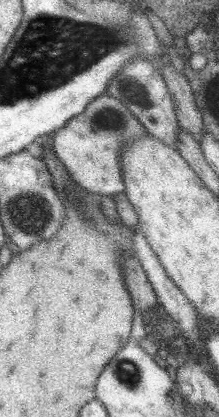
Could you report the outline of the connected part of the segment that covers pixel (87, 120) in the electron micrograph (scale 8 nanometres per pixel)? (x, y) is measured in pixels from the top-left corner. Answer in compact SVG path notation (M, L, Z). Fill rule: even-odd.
M101 94L99 97L95 97L93 101L89 101L89 104L83 109L83 112L75 115L63 127L53 132L54 146L52 152L64 165L68 177L81 189L97 197L113 195L114 193L124 191L118 158L120 155L118 153L125 144L128 144L128 141L133 141L143 134L147 134L146 129L131 112L125 109L125 105L122 105L121 102L115 100L113 97Z

